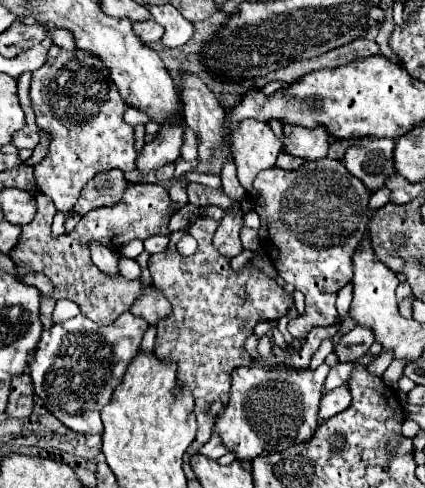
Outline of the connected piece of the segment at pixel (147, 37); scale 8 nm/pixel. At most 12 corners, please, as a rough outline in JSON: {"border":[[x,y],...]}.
{"border":[[155,20],[135,22],[135,36],[141,42],[159,42],[163,26]]}

